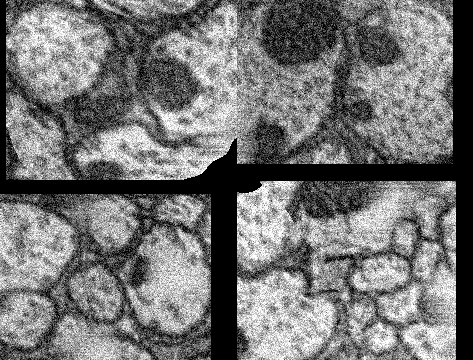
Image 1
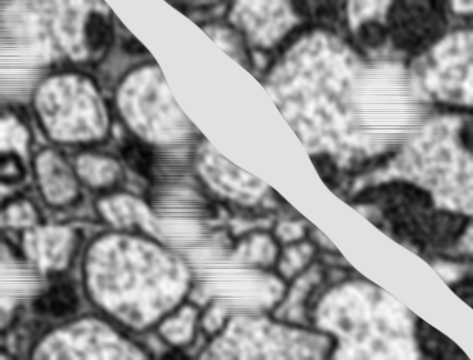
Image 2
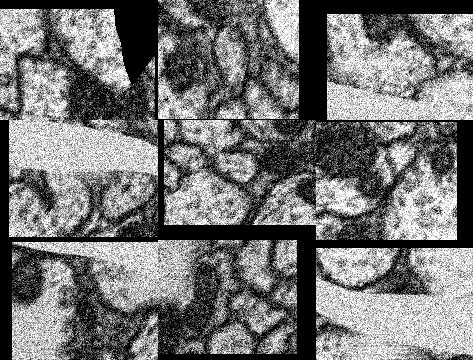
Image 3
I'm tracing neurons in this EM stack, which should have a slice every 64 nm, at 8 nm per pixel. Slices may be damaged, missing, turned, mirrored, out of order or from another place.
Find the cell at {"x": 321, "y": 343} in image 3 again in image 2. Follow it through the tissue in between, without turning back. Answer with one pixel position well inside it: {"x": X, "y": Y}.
{"x": 48, "y": 244}

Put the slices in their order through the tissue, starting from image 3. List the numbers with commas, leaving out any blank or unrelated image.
3, 2, 1

